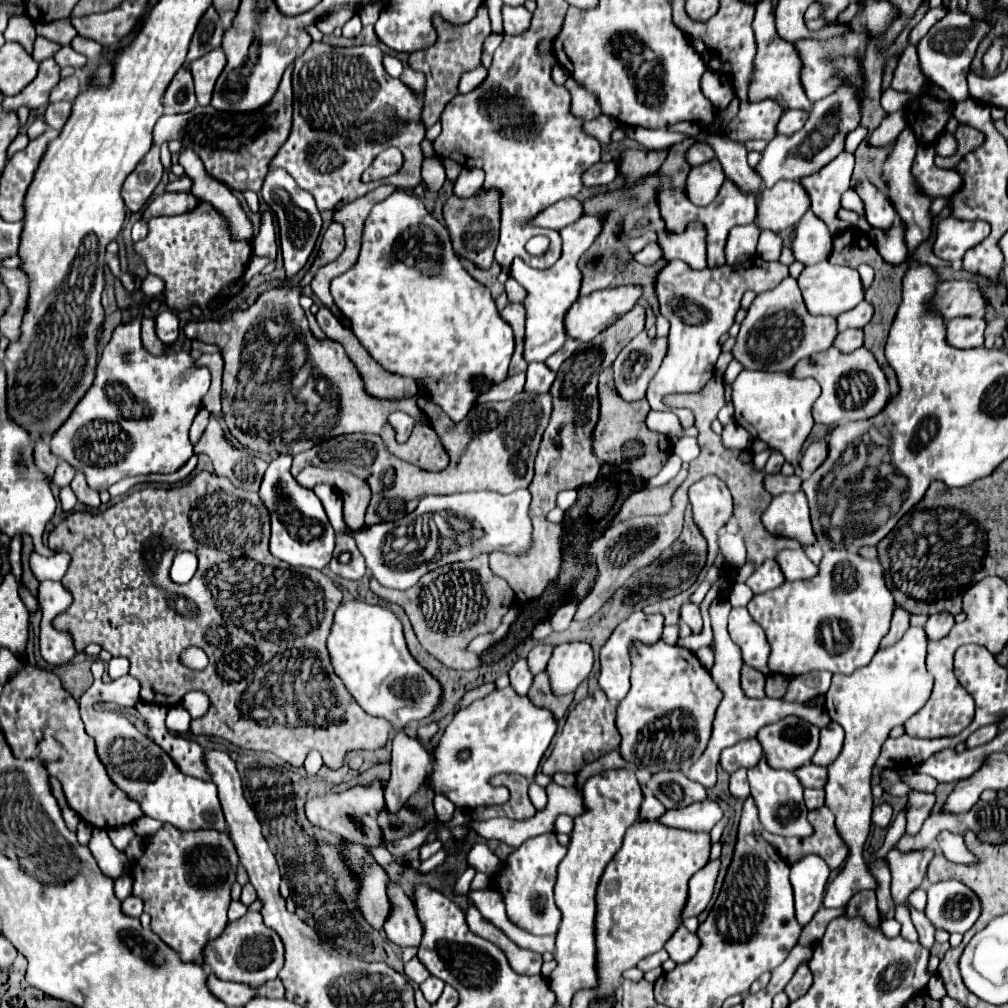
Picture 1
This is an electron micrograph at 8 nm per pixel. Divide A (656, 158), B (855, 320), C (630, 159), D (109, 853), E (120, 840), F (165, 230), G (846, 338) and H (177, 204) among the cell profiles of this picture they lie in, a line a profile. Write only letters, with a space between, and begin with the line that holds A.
A C
B
D
E
F
G
H

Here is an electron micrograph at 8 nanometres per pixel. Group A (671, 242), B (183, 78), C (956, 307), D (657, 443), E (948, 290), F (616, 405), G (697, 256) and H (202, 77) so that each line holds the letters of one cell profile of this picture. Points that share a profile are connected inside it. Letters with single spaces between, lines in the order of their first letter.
A G
B
C E
D F
H

